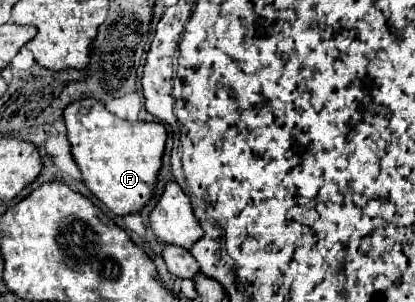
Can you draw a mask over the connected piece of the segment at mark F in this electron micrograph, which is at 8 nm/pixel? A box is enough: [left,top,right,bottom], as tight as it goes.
[63,98,167,216]

